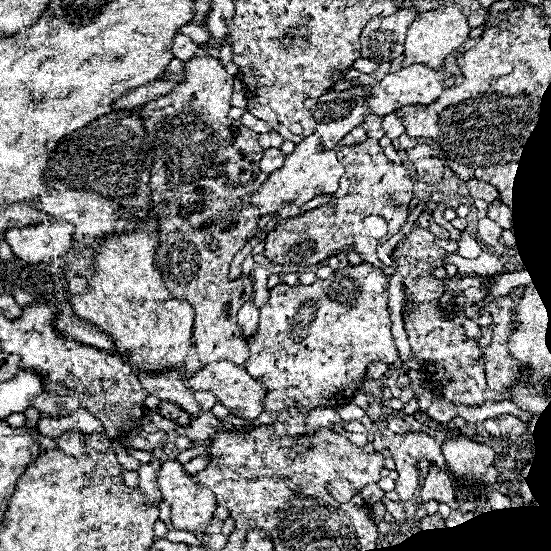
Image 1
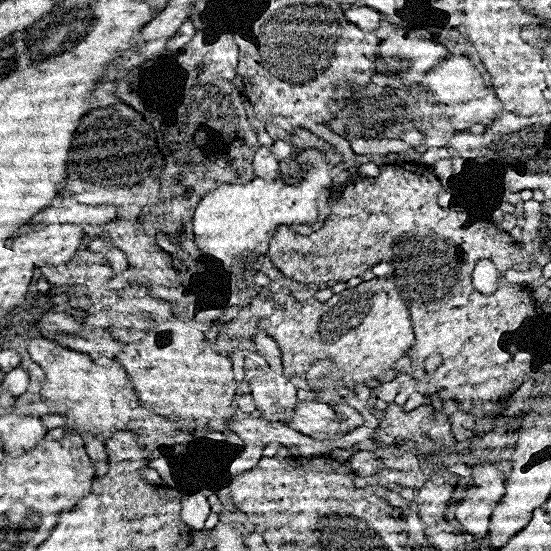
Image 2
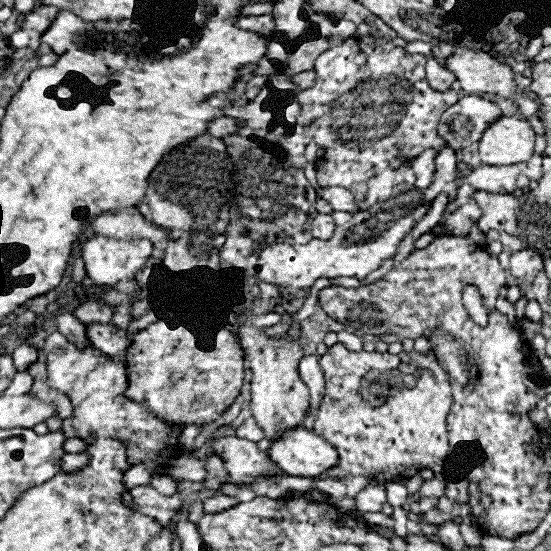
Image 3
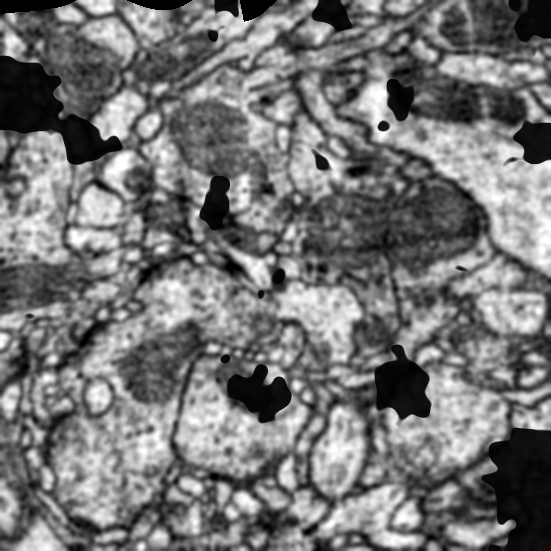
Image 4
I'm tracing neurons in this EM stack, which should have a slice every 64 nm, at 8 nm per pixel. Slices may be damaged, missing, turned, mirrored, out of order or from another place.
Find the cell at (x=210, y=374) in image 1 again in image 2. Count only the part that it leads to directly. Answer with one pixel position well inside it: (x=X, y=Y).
(x=319, y=422)

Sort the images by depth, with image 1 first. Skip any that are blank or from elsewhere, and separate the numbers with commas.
1, 3, 4, 2

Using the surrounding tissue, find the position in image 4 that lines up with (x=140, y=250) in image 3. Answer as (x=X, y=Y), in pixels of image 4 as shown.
(x=486, y=304)

